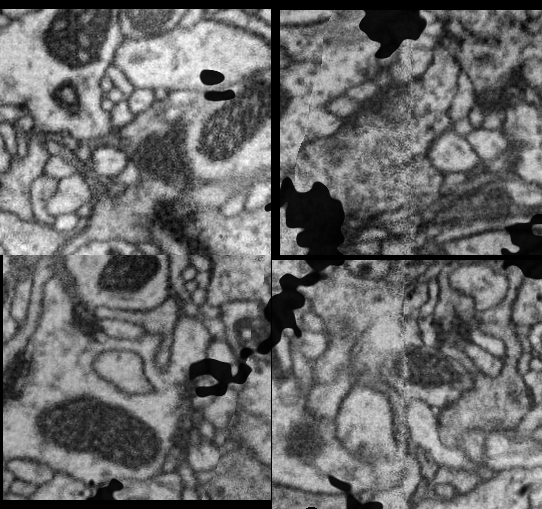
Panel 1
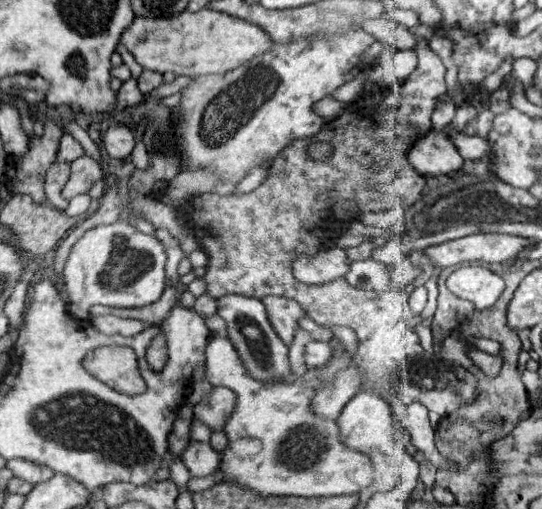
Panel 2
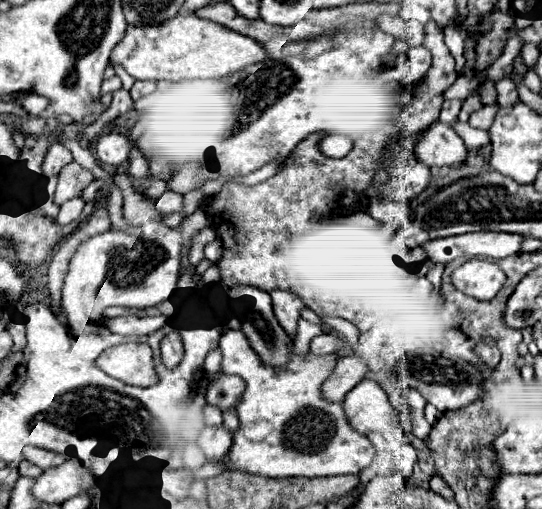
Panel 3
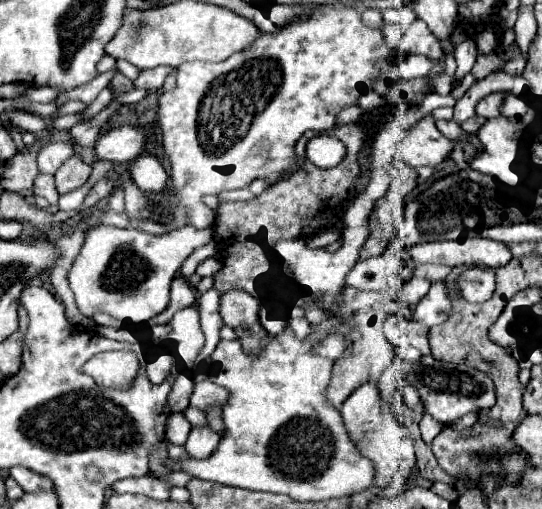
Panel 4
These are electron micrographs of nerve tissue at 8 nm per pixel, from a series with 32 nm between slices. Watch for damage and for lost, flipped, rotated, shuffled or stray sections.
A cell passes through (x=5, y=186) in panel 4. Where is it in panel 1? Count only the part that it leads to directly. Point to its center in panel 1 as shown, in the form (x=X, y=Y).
(x=13, y=190)

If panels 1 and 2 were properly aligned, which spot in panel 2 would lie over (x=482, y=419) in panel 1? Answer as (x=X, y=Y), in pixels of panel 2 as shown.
(x=479, y=426)

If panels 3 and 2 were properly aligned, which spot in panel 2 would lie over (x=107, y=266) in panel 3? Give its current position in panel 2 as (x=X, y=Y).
(x=110, y=253)

